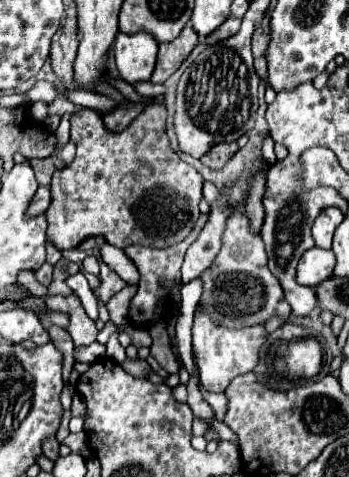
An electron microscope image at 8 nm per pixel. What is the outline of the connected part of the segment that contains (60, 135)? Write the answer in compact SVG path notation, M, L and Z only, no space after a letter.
M64 115L58 129L54 131L54 137L56 137L56 149L54 151L62 149L70 141L70 123L68 123L68 119L70 119L70 115Z

